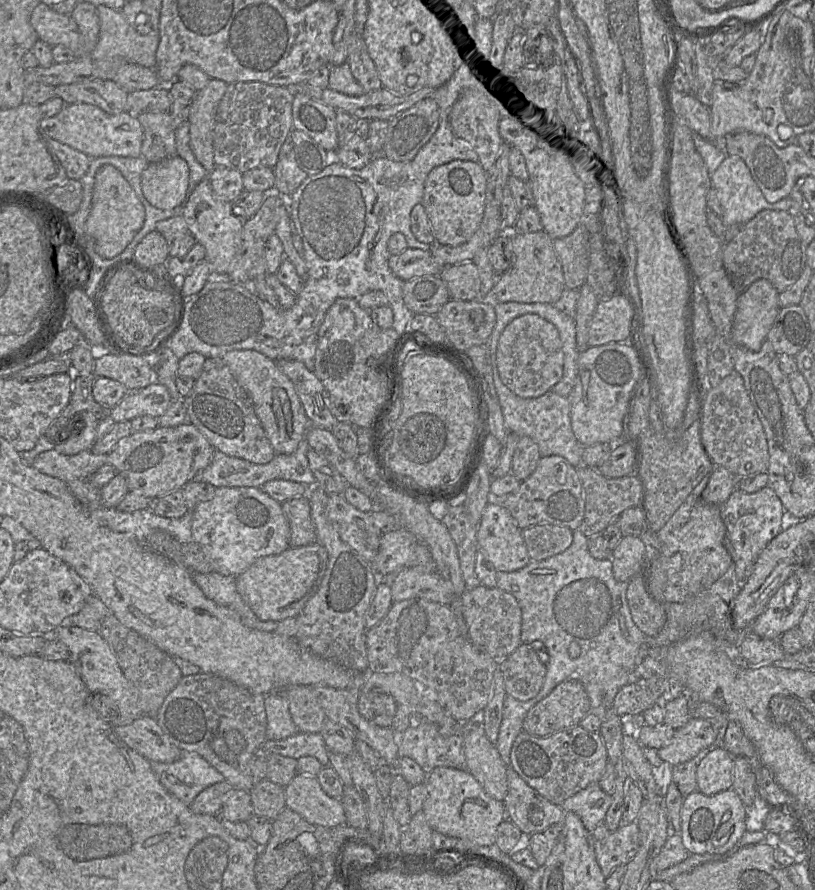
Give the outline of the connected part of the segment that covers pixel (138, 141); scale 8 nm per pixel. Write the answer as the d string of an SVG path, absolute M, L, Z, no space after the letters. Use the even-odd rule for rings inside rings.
M89 103L67 104L58 114L45 118L39 124L40 133L45 138L61 143L85 153L90 158L105 156L139 157L143 142L143 127L130 111L108 113Z

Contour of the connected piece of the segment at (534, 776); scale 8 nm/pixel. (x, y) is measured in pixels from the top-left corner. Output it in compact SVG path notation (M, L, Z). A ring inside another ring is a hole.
M580 725L553 733L545 737L535 737L530 734L521 731L513 742L511 753L510 753L510 767L514 769L517 774L533 789L535 789L541 796L549 800L550 802L561 805L566 799L578 793L579 791L586 788L590 783L598 782L604 774L606 765L608 763L607 750L602 740L600 733L590 732L582 728Z

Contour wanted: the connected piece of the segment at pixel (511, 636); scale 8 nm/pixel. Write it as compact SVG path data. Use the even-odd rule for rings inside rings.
M479 585L466 589L460 596L462 617L467 625L467 637L480 650L501 665L522 643L522 612L515 597L501 589Z

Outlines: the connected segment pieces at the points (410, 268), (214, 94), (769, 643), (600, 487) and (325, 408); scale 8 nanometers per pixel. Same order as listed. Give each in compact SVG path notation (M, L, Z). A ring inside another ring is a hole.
M409 247L400 254L391 255L388 264L393 274L403 281L417 276L439 275L443 268L434 260L429 250Z
M210 78L207 85L197 91L188 116L190 148L208 173L216 167L213 148L214 126L219 103L227 87L225 81Z
M747 630L746 636L738 647L740 655L751 664L772 665L773 662L785 660L786 653L778 640L761 639Z
M583 464L576 468L584 490L585 498L584 518L578 530L587 538L601 535L608 525L612 521L617 520L619 515L626 509L641 506L641 484L634 475L619 478L607 478L600 474L596 469Z
M274 360L292 381L311 425L331 430L336 423L329 406L329 395L314 371L297 360Z

